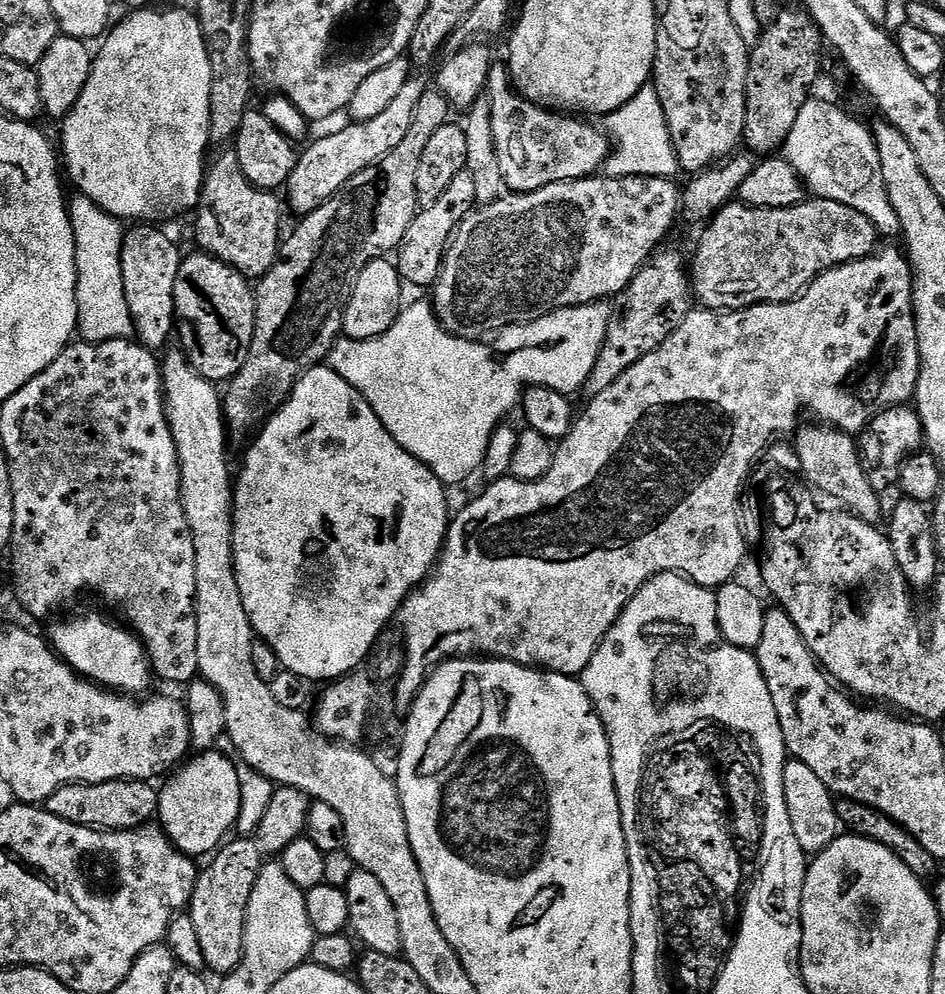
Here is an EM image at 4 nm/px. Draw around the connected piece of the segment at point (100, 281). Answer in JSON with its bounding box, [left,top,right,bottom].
[68,194,136,344]

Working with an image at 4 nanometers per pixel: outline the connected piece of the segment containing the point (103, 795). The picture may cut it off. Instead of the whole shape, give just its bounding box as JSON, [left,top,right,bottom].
[46,780,160,832]

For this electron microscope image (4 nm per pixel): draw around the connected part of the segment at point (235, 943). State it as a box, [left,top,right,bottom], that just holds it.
[190,787,313,974]

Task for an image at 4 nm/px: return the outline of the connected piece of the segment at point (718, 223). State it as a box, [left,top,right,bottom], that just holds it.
[690,199,878,310]

